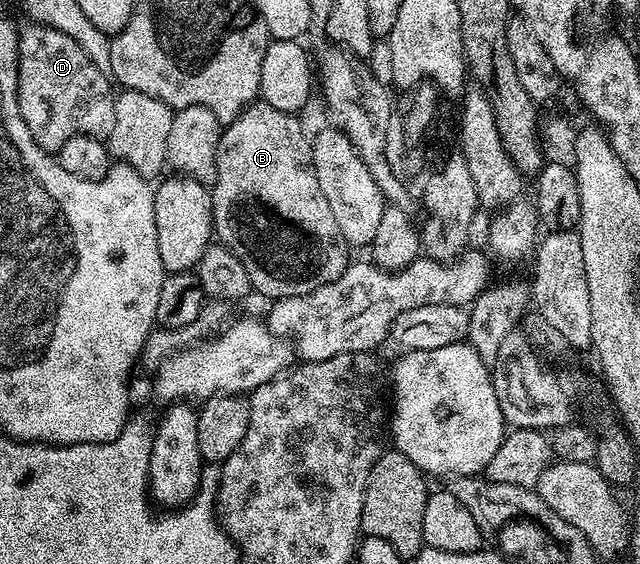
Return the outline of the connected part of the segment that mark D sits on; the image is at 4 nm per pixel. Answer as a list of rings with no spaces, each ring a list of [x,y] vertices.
[[[28,23],[20,34],[20,85],[16,88],[22,119],[34,135],[34,143],[53,155],[59,154],[66,139],[79,133],[107,139],[114,131],[116,97],[109,74],[88,58],[86,51],[51,25]]]

